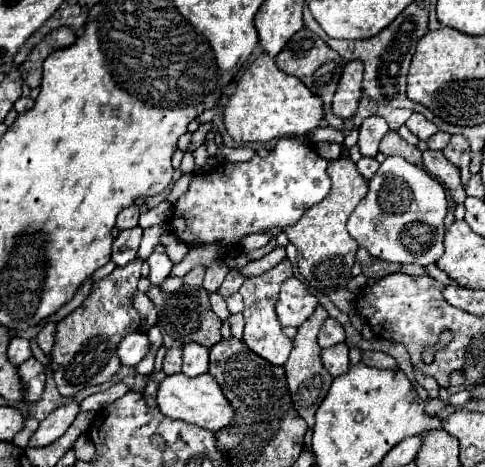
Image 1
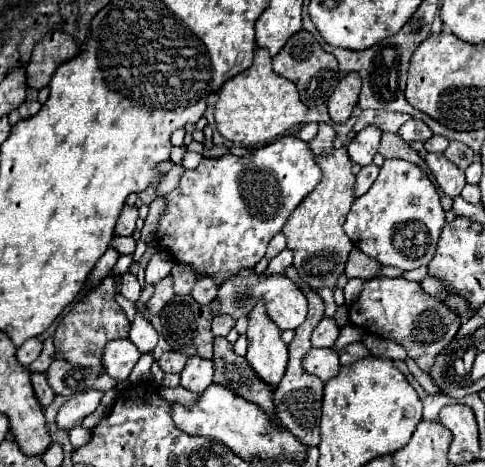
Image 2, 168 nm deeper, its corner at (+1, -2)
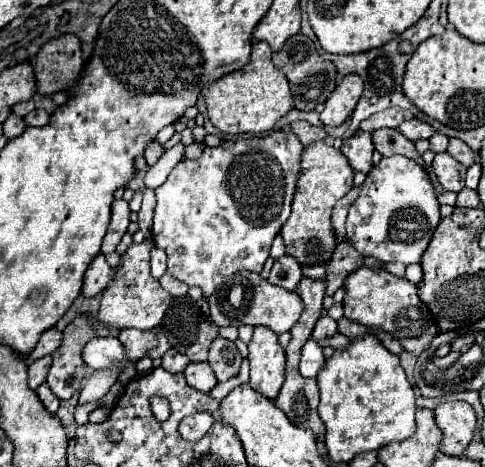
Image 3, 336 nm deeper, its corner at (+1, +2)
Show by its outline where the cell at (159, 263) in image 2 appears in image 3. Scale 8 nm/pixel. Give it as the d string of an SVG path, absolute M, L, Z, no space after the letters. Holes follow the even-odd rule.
M153 246L153 250L151 250L151 276L161 278L165 274L165 268L167 268L165 252L161 248Z

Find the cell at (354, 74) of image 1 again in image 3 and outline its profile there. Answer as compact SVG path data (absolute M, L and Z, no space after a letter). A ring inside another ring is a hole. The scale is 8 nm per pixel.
M349 74L341 80L341 84L333 90L329 100L325 102L321 116L321 122L325 126L341 126L347 116L353 112L357 100L363 94L363 80L357 74Z

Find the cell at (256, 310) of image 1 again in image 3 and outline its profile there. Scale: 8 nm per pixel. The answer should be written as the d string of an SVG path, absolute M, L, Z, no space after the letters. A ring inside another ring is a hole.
M257 326L249 342L251 388L265 398L275 400L285 380L285 350L277 342L277 334Z

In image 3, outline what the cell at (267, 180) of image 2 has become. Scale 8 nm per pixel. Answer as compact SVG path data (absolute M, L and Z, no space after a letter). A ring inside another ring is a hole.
M269 132L265 136L249 136L249 138L239 138L235 142L223 142L217 148L205 148L203 154L197 160L181 160L169 174L167 182L163 186L159 186L155 190L155 198L157 198L157 206L155 206L155 218L153 218L153 240L155 246L163 248L167 252L167 272L171 276L175 276L177 280L185 282L187 286L199 286L203 290L203 296L209 298L213 294L213 290L223 282L225 276L235 274L239 270L249 270L249 272L261 272L265 260L269 258L269 248L275 240L275 236L279 234L281 226L285 224L285 220L289 218L291 212L291 202L293 202L293 194L295 194L295 186L297 186L297 176L299 176L299 160L301 160L301 152L303 152L303 144L299 142L299 138L293 132Z

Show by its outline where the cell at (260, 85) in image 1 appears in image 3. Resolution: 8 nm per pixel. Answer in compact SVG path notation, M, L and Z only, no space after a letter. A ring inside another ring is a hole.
M253 42L251 62L247 66L219 78L215 84L209 84L205 90L205 104L207 116L215 128L225 134L265 134L293 108L287 78L273 66L271 54L273 52L265 42Z

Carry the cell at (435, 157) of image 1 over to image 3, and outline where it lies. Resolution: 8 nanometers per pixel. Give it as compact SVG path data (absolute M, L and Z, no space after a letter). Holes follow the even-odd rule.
M447 152L435 154L435 160L431 166L433 166L443 190L449 190L449 192L463 190L467 168L463 164L459 164L451 154L447 154Z

